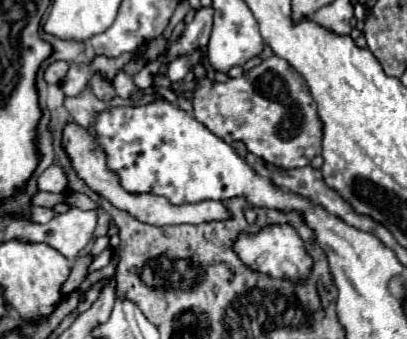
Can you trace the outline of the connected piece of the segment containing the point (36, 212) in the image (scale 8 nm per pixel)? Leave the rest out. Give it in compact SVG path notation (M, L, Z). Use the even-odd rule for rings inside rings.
M32 206L32 220L34 222L50 222L54 216L56 216L56 212L52 210L52 208L42 208L42 206Z

